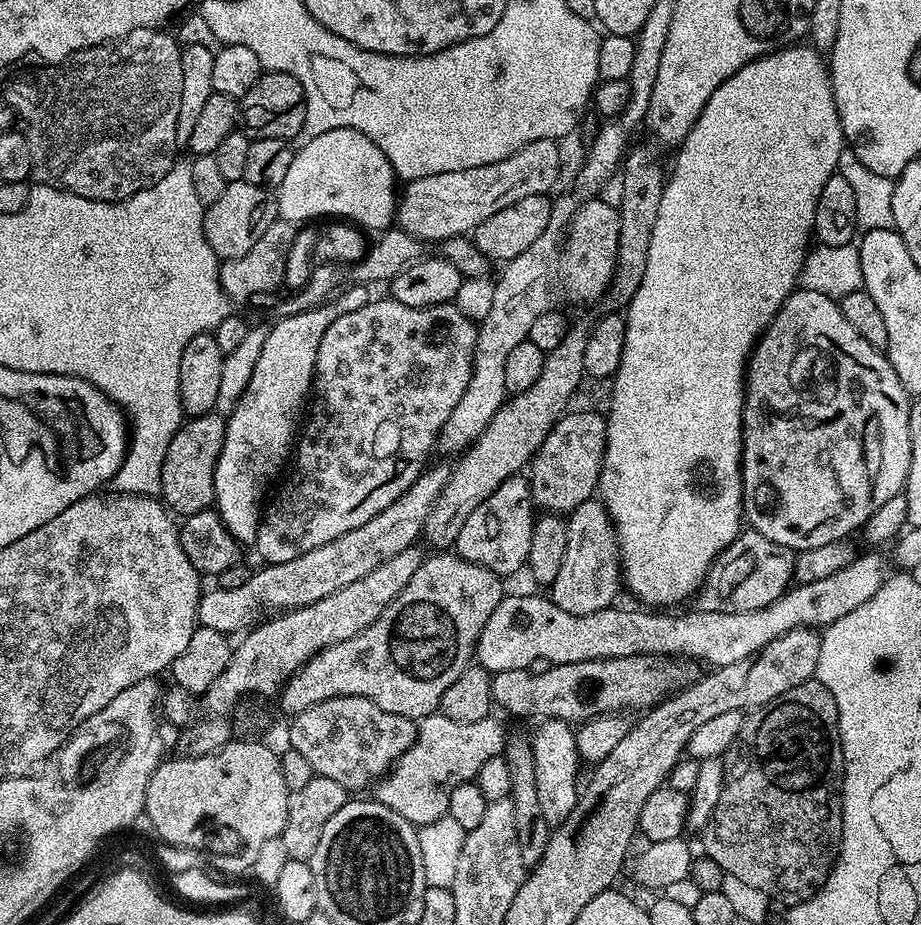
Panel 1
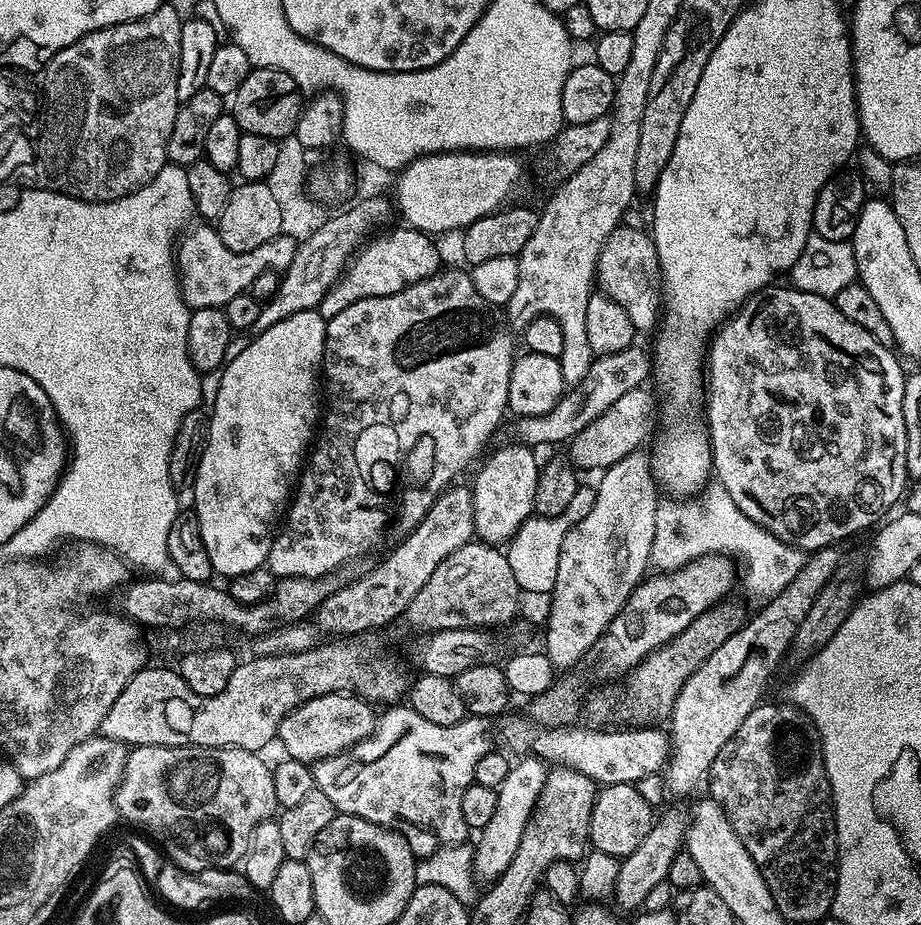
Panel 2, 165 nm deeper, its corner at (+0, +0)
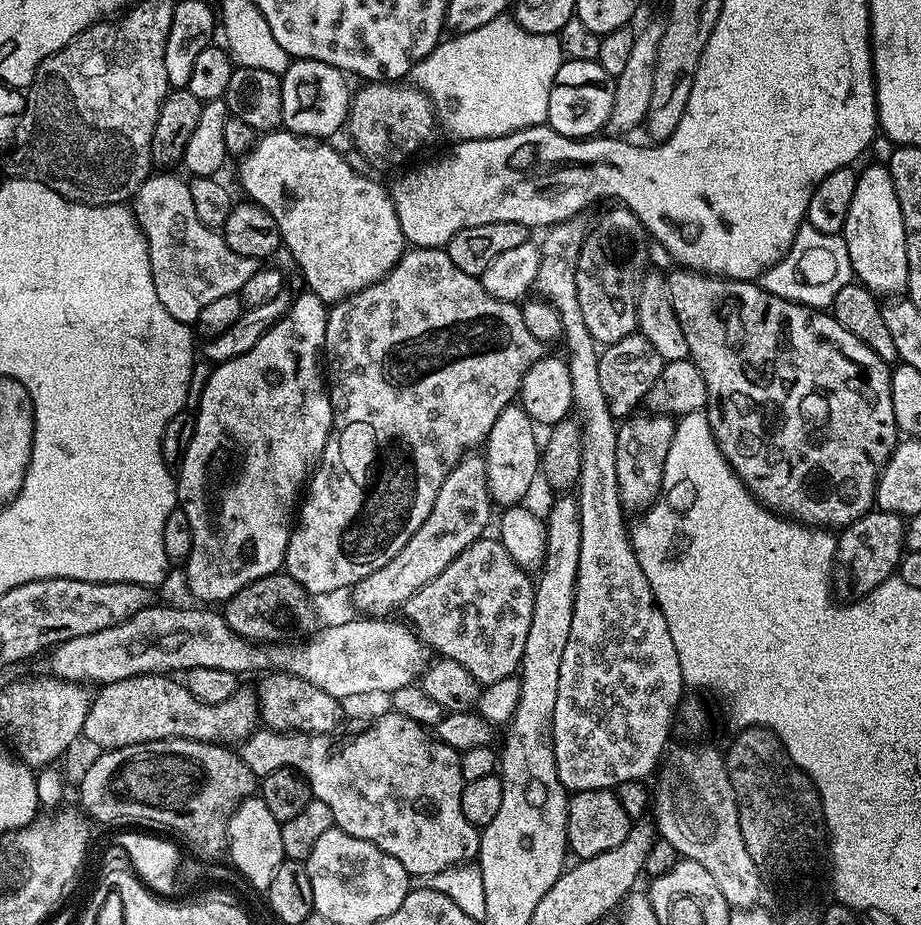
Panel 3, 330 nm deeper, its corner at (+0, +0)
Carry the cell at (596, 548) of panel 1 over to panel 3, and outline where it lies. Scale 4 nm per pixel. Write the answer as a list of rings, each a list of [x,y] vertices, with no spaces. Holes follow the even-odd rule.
[[[657,410],[647,411],[627,417],[616,430],[616,469],[620,499],[629,509],[643,509],[659,495],[666,454],[670,454],[670,442],[674,442],[676,433],[676,420],[671,415]]]

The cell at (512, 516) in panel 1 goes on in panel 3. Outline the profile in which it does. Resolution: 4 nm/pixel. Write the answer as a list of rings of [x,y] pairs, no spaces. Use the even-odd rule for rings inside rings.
[[[519,403],[508,404],[506,410],[498,414],[498,422],[494,422],[482,448],[488,474],[488,493],[497,505],[519,505],[524,500],[523,496],[531,490],[536,476],[538,480],[542,444],[539,439],[536,441],[536,432],[537,425]]]

